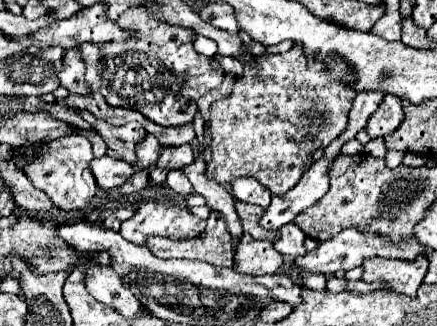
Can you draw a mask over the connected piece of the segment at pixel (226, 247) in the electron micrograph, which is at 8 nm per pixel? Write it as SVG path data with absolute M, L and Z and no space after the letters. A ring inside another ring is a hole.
M211 212L207 220L207 232L201 238L179 242L167 240L159 236L151 236L145 240L145 248L149 248L157 258L179 258L179 260L199 260L221 268L233 266L233 238L227 230L225 218L219 212Z

